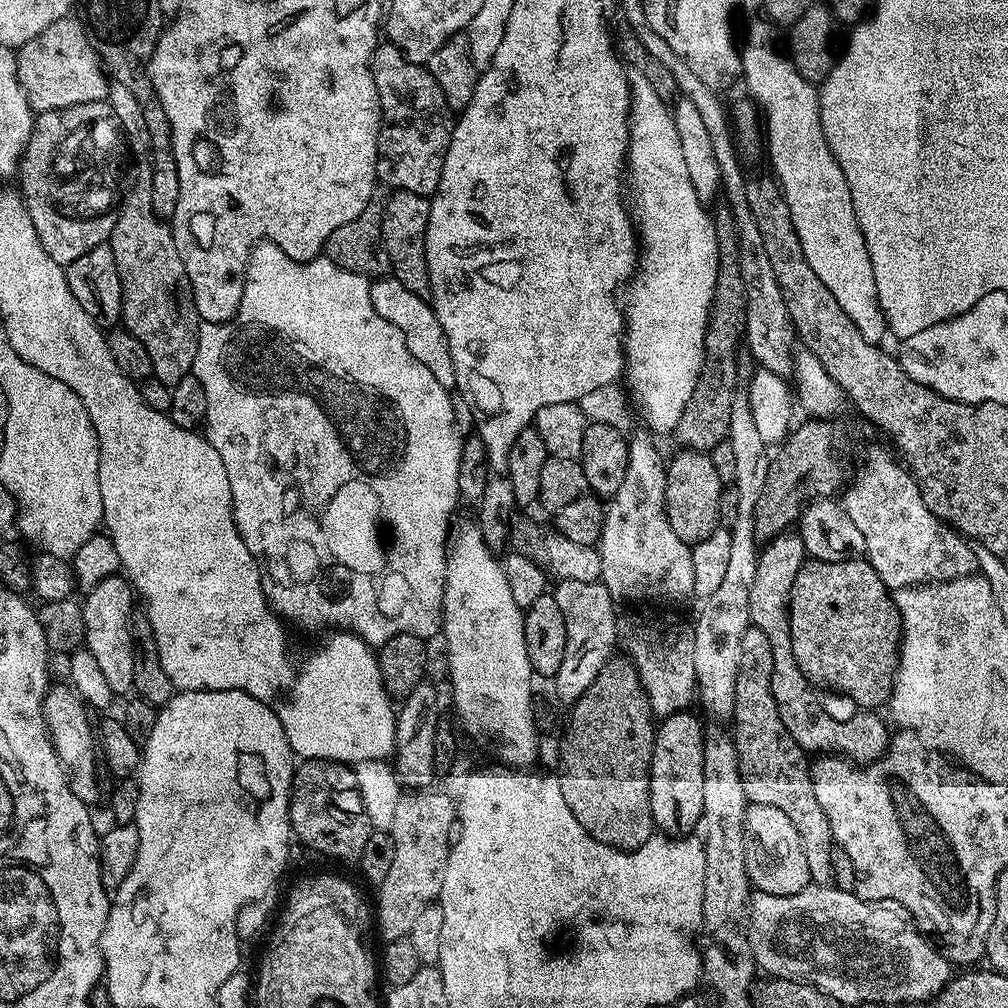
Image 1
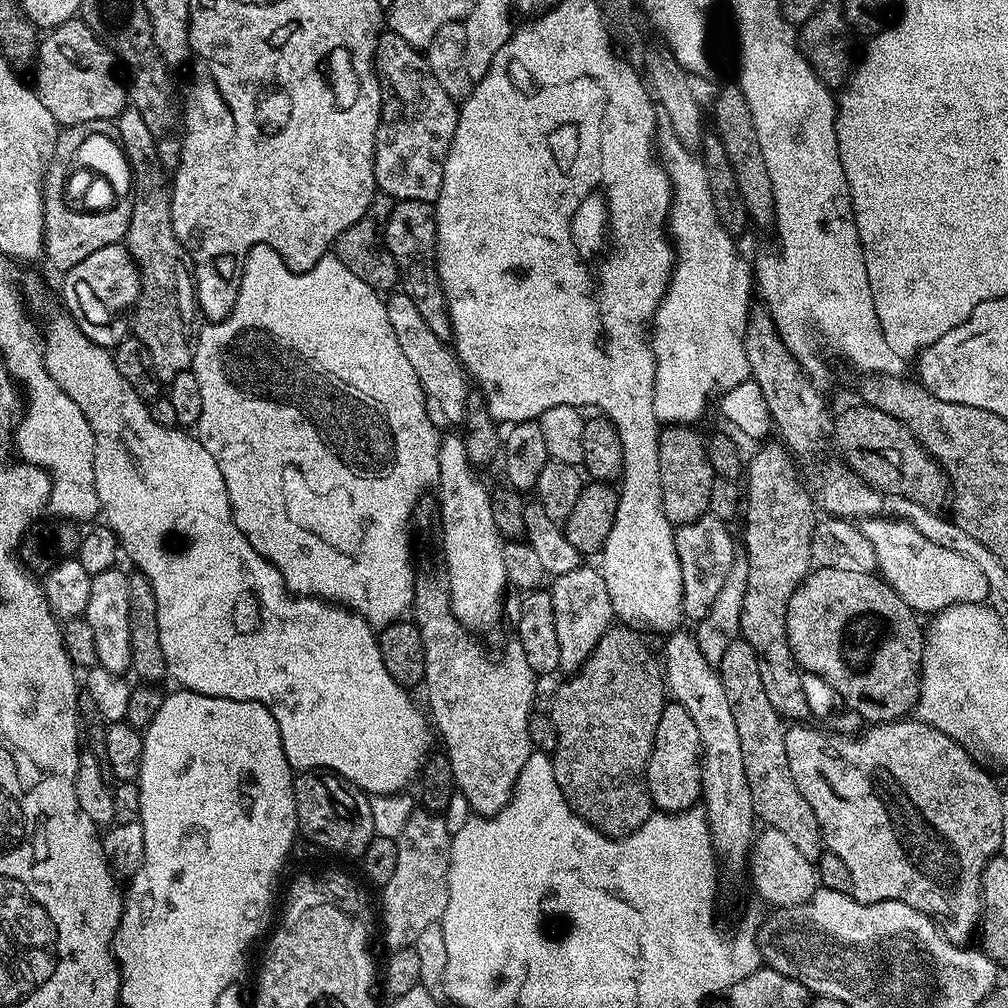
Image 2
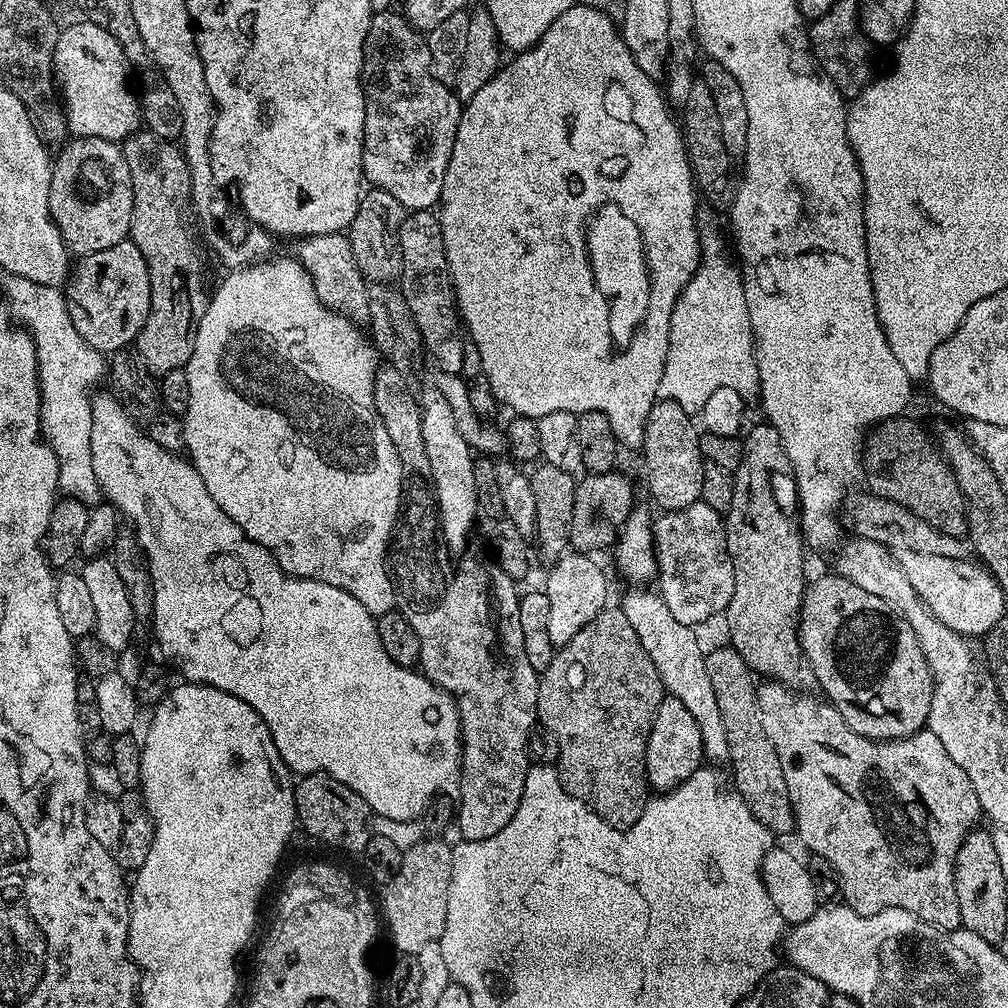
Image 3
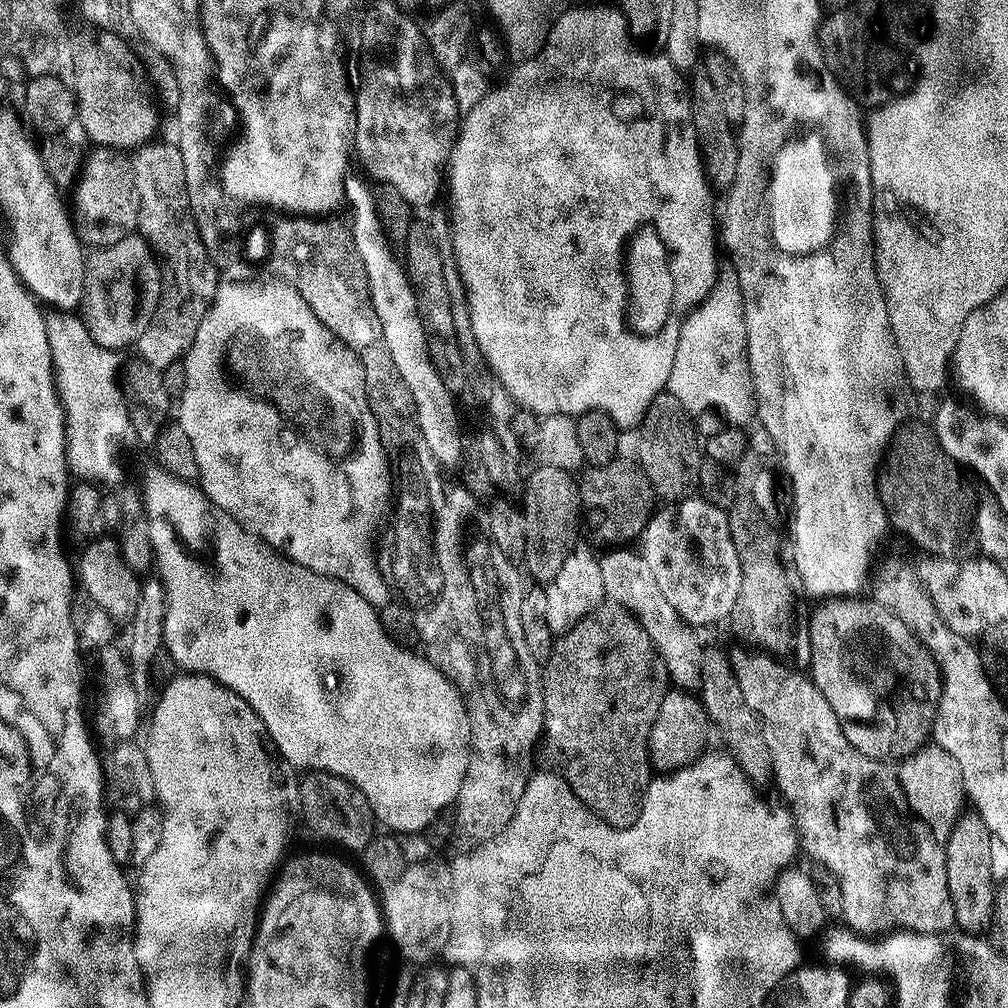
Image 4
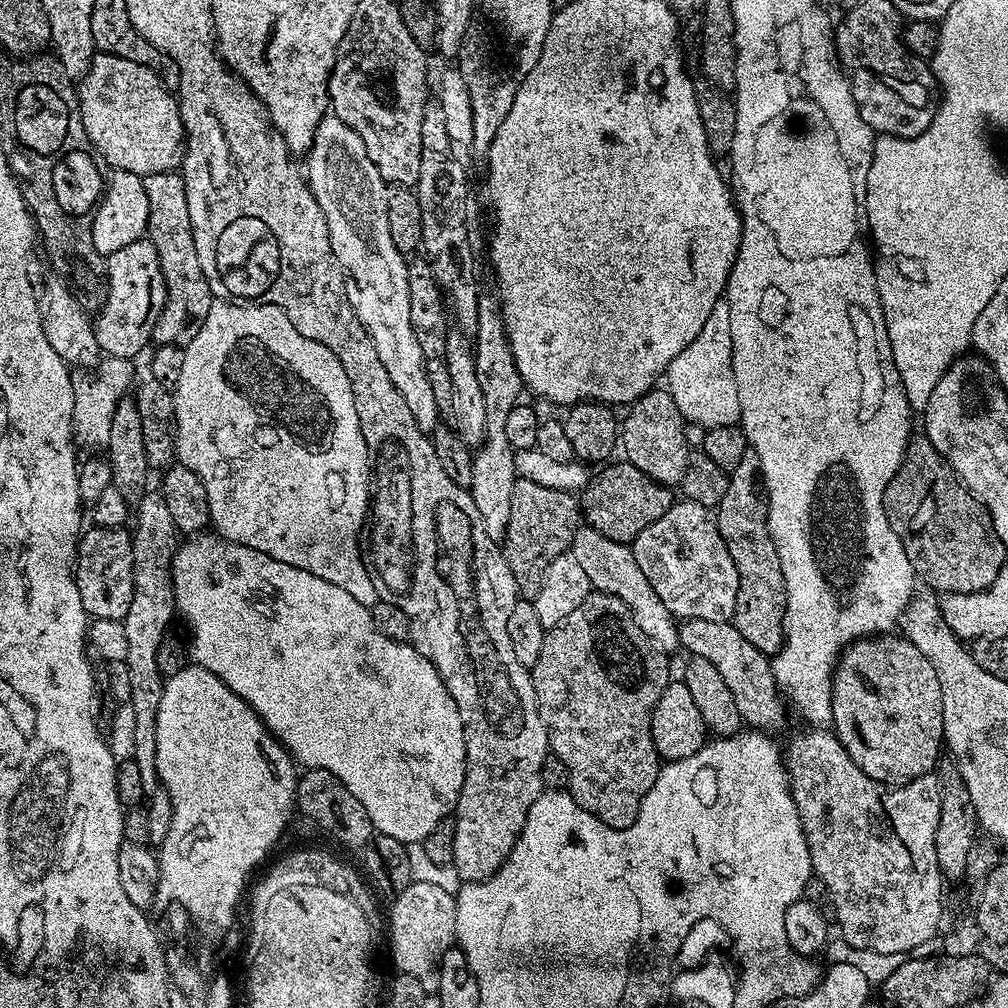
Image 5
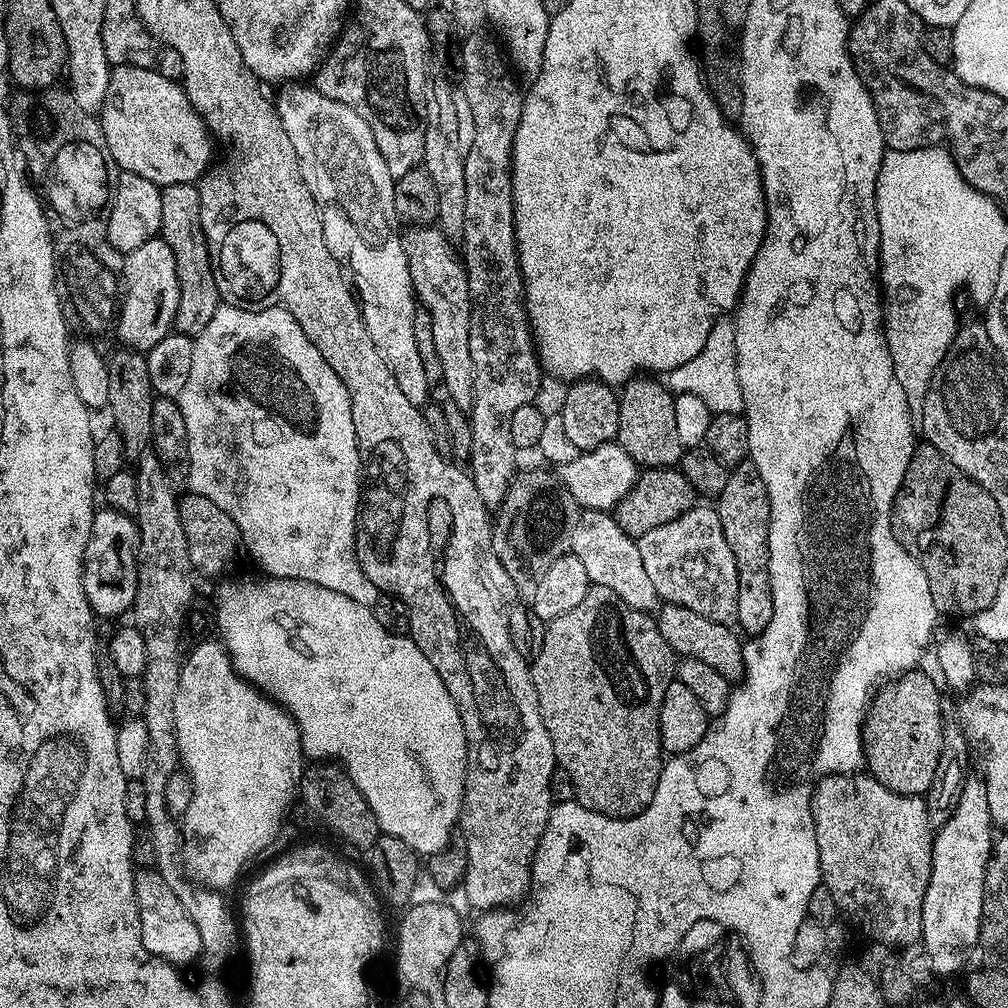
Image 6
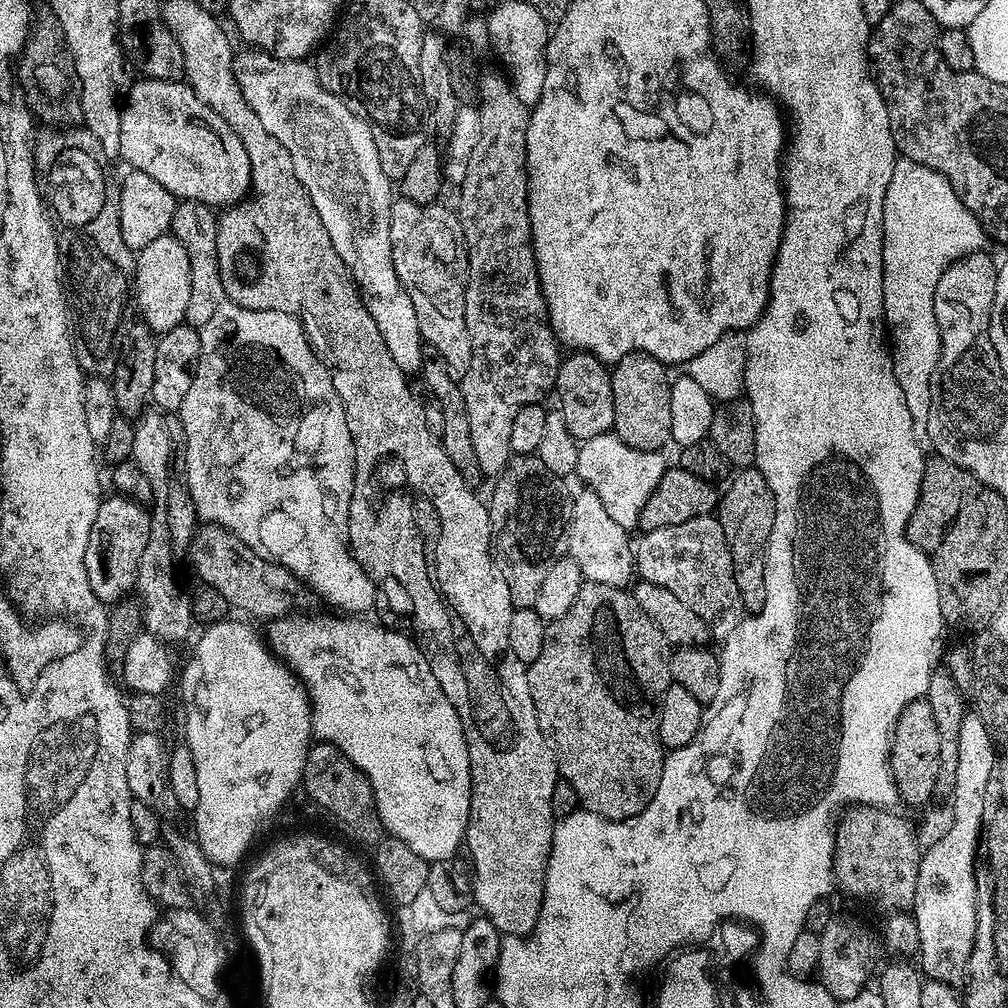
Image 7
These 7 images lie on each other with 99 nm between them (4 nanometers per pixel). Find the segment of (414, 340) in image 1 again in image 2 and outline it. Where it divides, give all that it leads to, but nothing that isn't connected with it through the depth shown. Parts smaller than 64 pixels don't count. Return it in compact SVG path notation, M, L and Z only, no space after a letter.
M393 291L387 297L386 303L390 326L394 326L394 338L398 338L402 354L406 354L410 366L414 366L414 374L418 374L418 382L424 387L425 397L434 405L435 411L437 408L450 423L463 425L470 405L468 399L470 377L464 371L464 365L456 357L455 351L445 341L439 340L434 335L434 330L430 330L430 326L426 326L422 314L418 314L418 306L410 302L404 291Z

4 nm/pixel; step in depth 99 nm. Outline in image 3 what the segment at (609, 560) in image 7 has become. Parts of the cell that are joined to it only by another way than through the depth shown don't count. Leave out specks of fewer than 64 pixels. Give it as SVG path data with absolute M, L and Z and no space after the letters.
M628 590L622 601L626 618L630 618L630 626L642 638L642 646L646 646L646 654L650 654L650 662L654 662L654 670L658 670L658 678L664 683L667 695L678 698L694 722L698 722L698 730L702 734L704 760L713 765L727 761L730 754L730 742L726 742L726 725L722 722L722 713L718 710L718 698L714 696L714 686L710 684L710 674L706 674L704 661L705 649L700 649L700 640L696 637L697 629L691 624L678 622L670 610L666 610L666 602L655 591Z

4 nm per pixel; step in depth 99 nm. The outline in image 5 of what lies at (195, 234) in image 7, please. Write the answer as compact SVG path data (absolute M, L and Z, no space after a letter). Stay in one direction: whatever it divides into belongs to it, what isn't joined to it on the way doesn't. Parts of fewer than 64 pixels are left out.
M179 171L155 172L143 177L146 202L150 202L147 240L158 250L164 281L168 287L168 300L152 331L151 343L173 344L183 349L202 330L206 314L214 303L214 289L209 284L198 262L198 250L194 250L194 234L190 226L190 210L186 210L184 178Z

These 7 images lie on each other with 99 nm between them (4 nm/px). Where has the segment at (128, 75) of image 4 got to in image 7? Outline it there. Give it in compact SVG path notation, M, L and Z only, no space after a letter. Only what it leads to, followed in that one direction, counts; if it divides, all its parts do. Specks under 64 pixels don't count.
M140 78L127 89L126 99L120 109L122 118L122 138L120 156L128 163L129 169L150 174L154 182L166 186L177 201L193 200L207 204L213 210L231 208L249 195L252 186L250 158L246 146L230 130L230 126L186 82L174 80L149 80Z

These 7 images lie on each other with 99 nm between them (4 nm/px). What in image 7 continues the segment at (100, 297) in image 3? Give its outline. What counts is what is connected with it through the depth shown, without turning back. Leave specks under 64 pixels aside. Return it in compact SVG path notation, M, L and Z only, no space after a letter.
M171 234L162 238L154 238L150 246L139 249L135 253L136 270L134 277L134 308L140 311L139 319L156 334L163 334L174 330L174 326L184 323L186 306L190 306L190 256L186 254L186 246L178 242L178 238Z

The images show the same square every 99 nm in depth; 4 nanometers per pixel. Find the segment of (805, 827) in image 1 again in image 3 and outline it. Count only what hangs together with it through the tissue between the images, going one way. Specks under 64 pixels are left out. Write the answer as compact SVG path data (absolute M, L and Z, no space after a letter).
M731 646L716 648L705 655L706 674L710 674L710 684L714 686L714 696L718 698L718 710L726 725L726 742L730 742L730 765L732 776L736 779L735 791L746 802L750 814L762 822L769 832L777 837L791 833L796 819L786 794L786 778L782 778L782 762L778 762L776 747L766 738L762 730L760 715L756 709L756 684L754 673L748 663Z

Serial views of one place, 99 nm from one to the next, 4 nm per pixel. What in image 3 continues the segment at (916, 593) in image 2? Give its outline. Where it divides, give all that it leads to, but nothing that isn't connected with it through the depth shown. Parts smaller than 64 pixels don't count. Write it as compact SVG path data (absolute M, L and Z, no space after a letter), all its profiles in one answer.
M907 550L901 551L898 559L920 601L934 614L934 618L946 622L946 626L961 636L983 637L1006 615L1006 593L1000 589L995 576L979 563L971 564L973 561L968 558L938 558L938 554L918 554Z

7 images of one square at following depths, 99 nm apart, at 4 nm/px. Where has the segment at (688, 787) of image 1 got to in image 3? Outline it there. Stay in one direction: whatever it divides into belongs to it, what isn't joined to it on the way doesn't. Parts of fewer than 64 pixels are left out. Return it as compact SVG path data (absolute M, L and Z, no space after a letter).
M665 695L654 714L654 722L646 746L646 774L649 789L660 794L675 790L679 784L686 782L686 778L690 778L690 774L701 768L703 760L704 747L698 722L694 722L690 710L686 710L686 706L682 706L678 698Z

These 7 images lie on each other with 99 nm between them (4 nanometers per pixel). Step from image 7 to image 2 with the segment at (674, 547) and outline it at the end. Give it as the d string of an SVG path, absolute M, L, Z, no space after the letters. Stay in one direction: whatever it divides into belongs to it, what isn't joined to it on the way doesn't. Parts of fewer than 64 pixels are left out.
M711 514L699 516L694 522L679 525L675 529L678 562L682 566L682 586L684 587L684 615L692 622L698 622L710 614L710 606L714 598L718 598L718 590L722 590L722 582L726 582L726 574L730 574L730 566L738 554L738 544L732 541L728 533L729 525Z

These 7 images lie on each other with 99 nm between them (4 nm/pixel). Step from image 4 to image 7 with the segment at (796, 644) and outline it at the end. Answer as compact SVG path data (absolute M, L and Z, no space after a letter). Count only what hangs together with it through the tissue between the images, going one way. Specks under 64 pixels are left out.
M755 466L739 469L727 481L726 487L728 489L722 492L718 500L718 519L734 562L738 594L744 603L745 613L760 612L766 602L766 554L770 530L774 530L776 517L774 494Z

